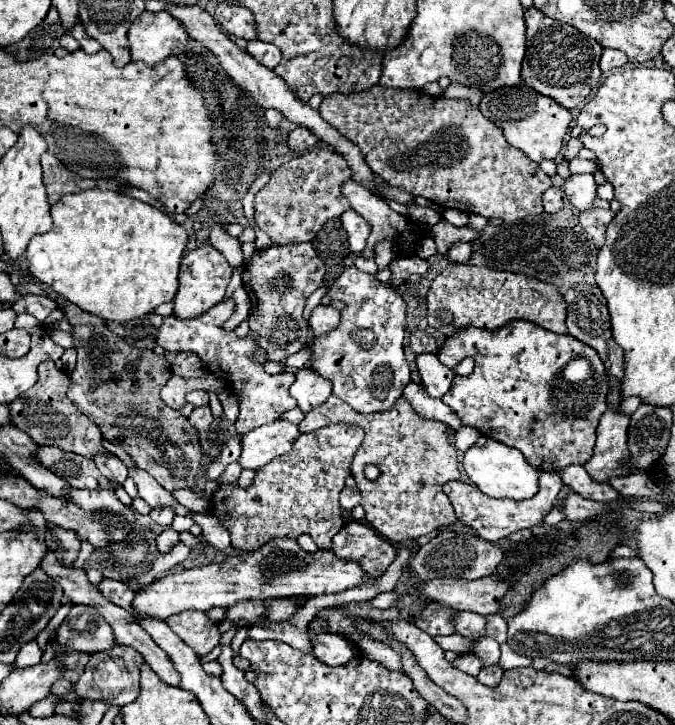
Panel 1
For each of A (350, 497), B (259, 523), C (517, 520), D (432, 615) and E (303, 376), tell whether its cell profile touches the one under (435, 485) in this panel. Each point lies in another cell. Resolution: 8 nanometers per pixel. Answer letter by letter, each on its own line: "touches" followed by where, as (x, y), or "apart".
A: touches (360, 494)
B: touches (346, 423)
C: touches (450, 500)
D: apart
E: touches (318, 405)

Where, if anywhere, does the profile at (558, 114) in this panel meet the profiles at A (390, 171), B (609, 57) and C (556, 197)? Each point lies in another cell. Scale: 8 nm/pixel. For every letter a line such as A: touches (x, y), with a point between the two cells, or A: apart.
A: touches (505, 137)
B: apart
C: apart

